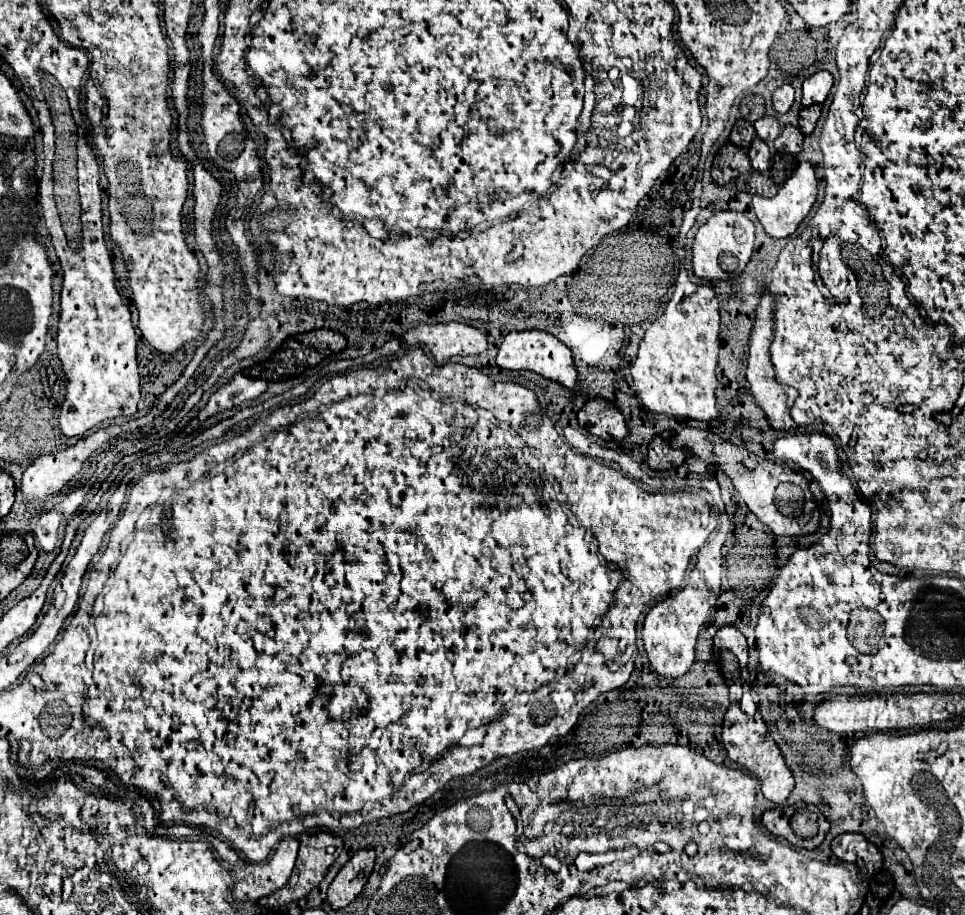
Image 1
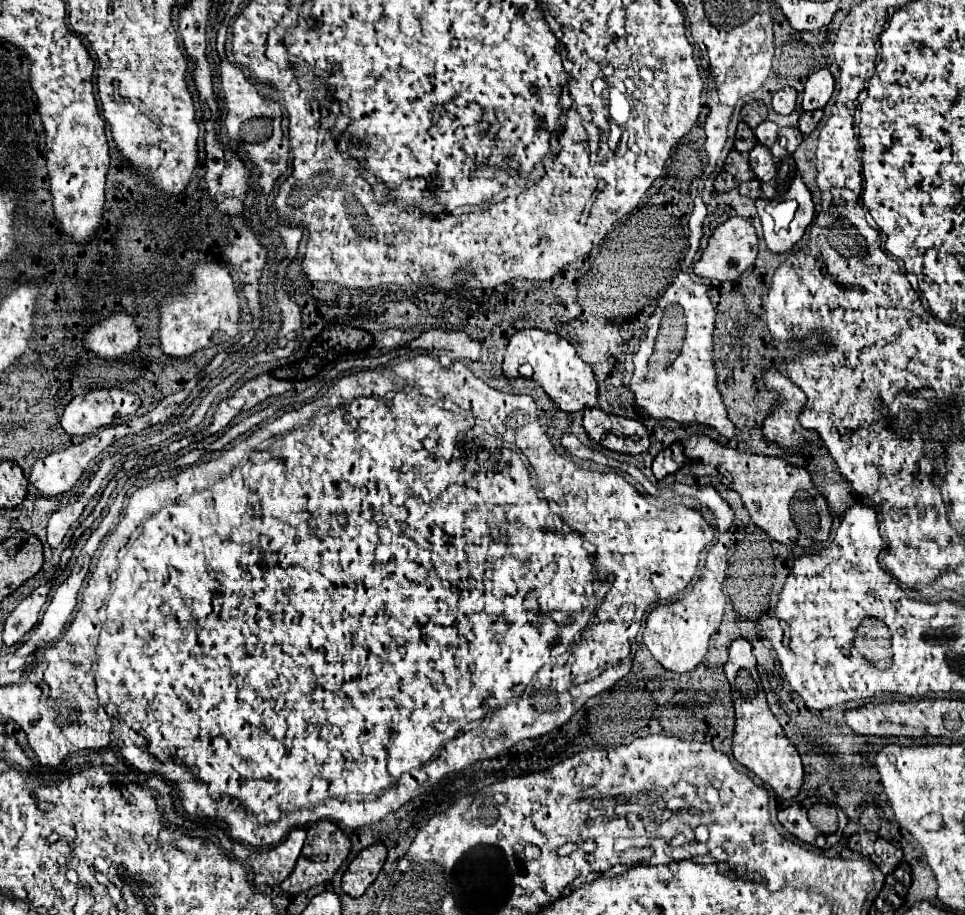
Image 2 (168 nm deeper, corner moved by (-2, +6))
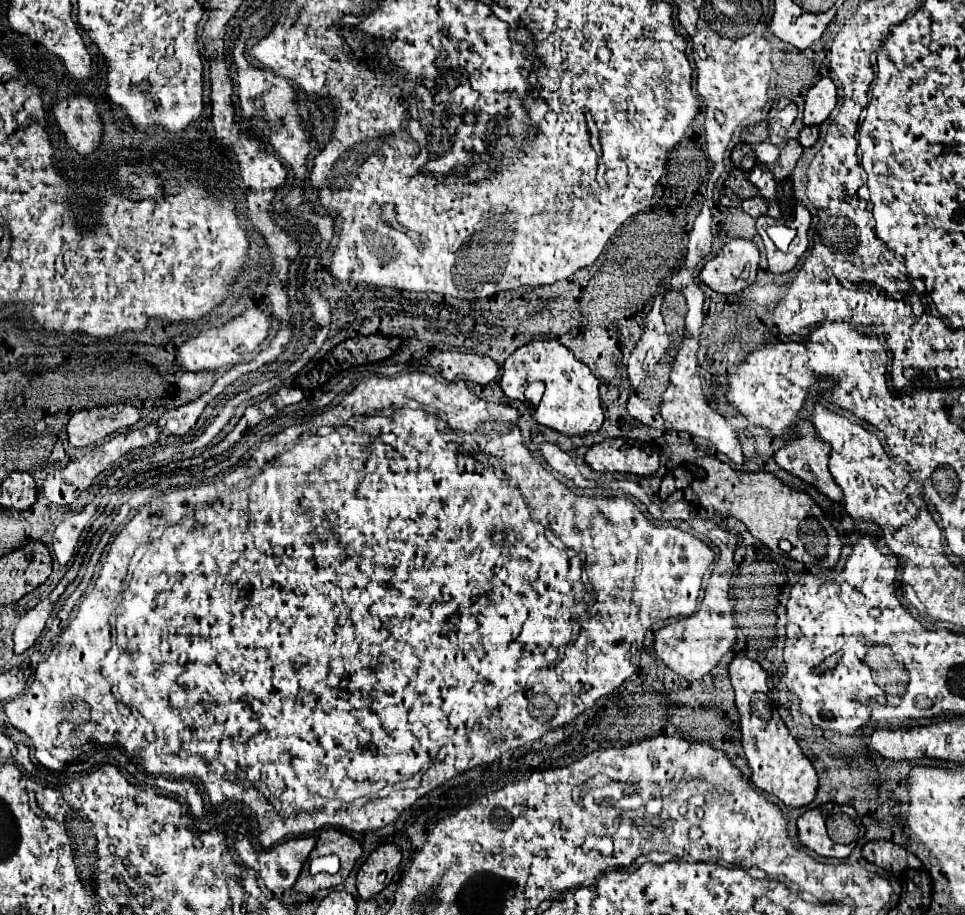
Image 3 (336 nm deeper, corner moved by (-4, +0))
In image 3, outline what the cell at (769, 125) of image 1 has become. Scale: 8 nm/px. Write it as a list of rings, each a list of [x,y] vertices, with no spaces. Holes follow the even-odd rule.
[[[763,141],[763,143],[759,143],[759,145],[755,147],[755,155],[757,155],[757,159],[759,159],[761,163],[771,165],[771,163],[775,163],[777,157],[779,157],[779,147],[771,145],[769,141]]]

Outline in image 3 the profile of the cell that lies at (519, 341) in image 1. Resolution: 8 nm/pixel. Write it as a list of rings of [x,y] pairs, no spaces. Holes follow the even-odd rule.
[[[533,341],[533,343],[525,345],[525,347],[517,349],[517,351],[505,361],[505,365],[503,365],[503,375],[501,375],[499,385],[501,385],[503,393],[505,393],[509,399],[515,399],[515,391],[525,391],[525,387],[527,387],[529,383],[535,383],[535,381],[543,381],[543,383],[563,383],[563,393],[565,393],[565,395],[571,393],[571,407],[577,405],[575,397],[579,397],[579,419],[571,419],[571,425],[553,425],[553,423],[547,423],[547,425],[551,425],[555,431],[559,431],[561,435],[567,435],[567,437],[599,431],[599,427],[601,427],[601,423],[603,423],[603,411],[601,411],[601,399],[599,399],[599,381],[597,381],[597,377],[589,371],[587,365],[583,365],[581,361],[577,361],[577,359],[573,357],[573,353],[571,353],[567,347],[563,347],[563,345],[557,343],[557,341]]]

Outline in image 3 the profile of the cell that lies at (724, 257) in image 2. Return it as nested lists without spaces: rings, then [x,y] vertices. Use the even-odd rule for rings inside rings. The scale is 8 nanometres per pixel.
[[[733,239],[715,259],[705,263],[699,279],[721,295],[733,295],[755,281],[757,265],[759,249],[747,239]]]

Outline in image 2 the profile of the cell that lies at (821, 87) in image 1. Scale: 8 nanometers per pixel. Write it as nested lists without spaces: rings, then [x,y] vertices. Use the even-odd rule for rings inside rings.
[[[821,69],[813,75],[809,75],[807,83],[805,83],[805,91],[803,91],[803,109],[805,111],[815,111],[815,109],[823,109],[831,97],[835,89],[835,81],[829,69]]]

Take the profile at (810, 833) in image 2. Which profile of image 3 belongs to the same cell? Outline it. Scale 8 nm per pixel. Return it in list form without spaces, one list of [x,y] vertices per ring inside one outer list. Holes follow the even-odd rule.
[[[827,803],[823,807],[815,807],[815,809],[809,809],[805,811],[799,821],[797,821],[797,827],[799,827],[799,841],[803,845],[807,845],[811,851],[815,851],[817,855],[821,857],[837,857],[837,859],[845,859],[849,853],[851,853],[851,847],[849,845],[839,845],[839,843],[833,843],[827,835],[827,815],[831,811],[837,811],[841,813],[843,809],[835,803]]]

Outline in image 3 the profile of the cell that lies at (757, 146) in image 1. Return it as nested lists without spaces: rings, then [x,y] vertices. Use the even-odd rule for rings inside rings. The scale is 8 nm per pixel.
[[[757,163],[749,173],[749,181],[759,189],[761,197],[765,197],[769,201],[775,199],[775,179],[773,179],[773,175],[771,175],[767,165]]]

